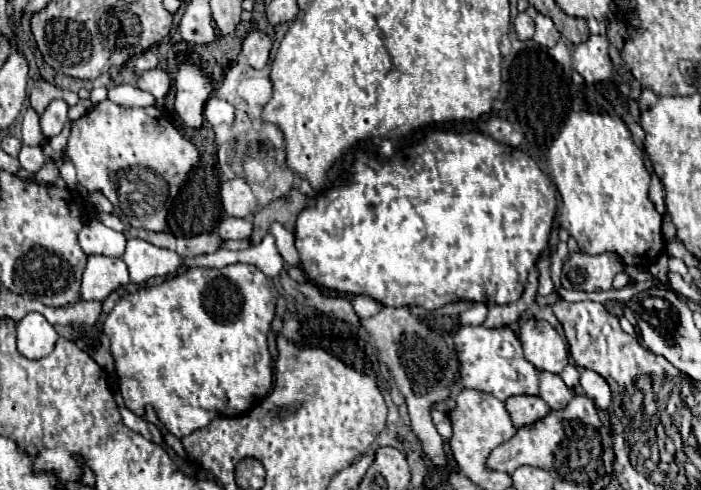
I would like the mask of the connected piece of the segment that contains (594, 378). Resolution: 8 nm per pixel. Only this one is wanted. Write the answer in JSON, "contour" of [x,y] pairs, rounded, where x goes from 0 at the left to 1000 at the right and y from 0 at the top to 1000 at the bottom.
{"contour":[[[830,755],[827,788],[847,816],[847,824],[853,833],[864,837],[870,829],[870,820],[873,820],[870,788],[867,788],[867,780],[853,759],[847,759],[847,755]]]}

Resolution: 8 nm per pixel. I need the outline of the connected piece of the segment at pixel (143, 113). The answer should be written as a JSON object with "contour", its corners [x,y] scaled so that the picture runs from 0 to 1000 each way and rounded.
{"contour":[[[148,204],[103,249],[94,318],[100,318],[111,347],[111,371],[126,392],[143,388],[180,457],[211,473],[231,473],[245,416],[243,380],[262,376],[285,314],[228,220],[177,220]]]}

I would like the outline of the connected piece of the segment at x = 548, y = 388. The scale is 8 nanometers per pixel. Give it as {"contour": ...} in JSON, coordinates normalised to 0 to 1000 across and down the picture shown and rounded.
{"contour":[[[770,759],[770,812],[787,833],[807,833],[816,816],[819,800],[805,784],[805,776],[796,763],[787,759]]]}

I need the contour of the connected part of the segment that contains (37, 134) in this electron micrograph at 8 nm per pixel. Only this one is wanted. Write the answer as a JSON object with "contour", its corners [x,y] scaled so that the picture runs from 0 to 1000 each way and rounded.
{"contour":[[[40,220],[31,249],[31,294],[34,298],[60,298],[60,269],[57,269],[57,237]]]}

